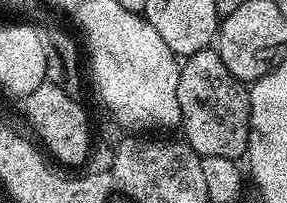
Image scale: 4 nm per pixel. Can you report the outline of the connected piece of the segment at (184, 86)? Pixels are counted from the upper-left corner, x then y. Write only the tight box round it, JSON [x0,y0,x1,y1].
[178,47,250,161]

